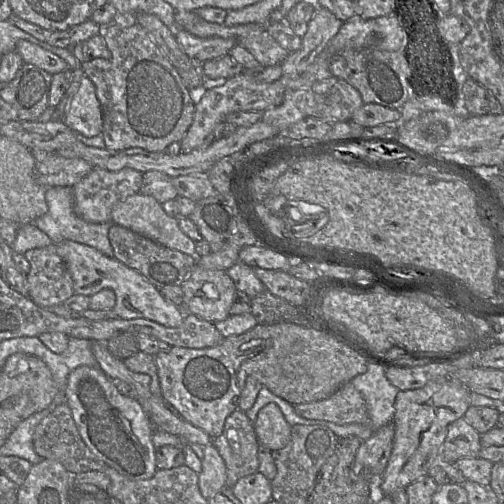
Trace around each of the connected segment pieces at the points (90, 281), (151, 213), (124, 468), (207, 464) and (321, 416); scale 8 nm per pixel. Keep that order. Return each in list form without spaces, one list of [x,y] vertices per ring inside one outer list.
[[[72,240],[57,243],[56,252],[71,274],[75,293],[90,297],[102,289],[112,289],[116,296],[113,311],[119,318],[145,318],[166,327],[181,325],[183,315],[179,312],[178,306],[165,299],[160,290],[147,281],[139,272],[114,257],[108,257],[91,246]]]
[[[139,192],[118,203],[112,210],[111,222],[128,228],[168,248],[188,255],[196,254],[194,242],[180,229],[178,219],[169,216],[164,211],[162,204],[150,195]]]
[[[80,366],[71,371],[65,394],[81,438],[98,458],[131,480],[155,475],[158,469],[152,437],[156,429],[137,400],[122,395],[98,366]]]
[[[213,443],[204,447],[198,485],[205,499],[211,498],[226,486],[226,465]]]
[[[351,382],[342,385],[326,399],[297,404],[294,409],[306,419],[326,420],[339,425],[370,425],[366,402]]]

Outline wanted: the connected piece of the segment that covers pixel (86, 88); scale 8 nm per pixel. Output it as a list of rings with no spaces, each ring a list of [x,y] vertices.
[[[85,74],[63,121],[74,132],[79,132],[85,137],[101,134],[103,126],[101,104],[97,98],[94,83]]]

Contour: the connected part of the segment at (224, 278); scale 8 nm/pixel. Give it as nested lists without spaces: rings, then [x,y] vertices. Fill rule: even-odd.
[[[197,264],[181,284],[183,304],[194,315],[218,322],[230,315],[237,291],[225,270],[204,269]]]

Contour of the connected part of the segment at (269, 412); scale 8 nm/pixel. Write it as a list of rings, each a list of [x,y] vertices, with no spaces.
[[[274,403],[260,409],[253,425],[260,445],[271,452],[284,448],[290,441],[291,425]]]

